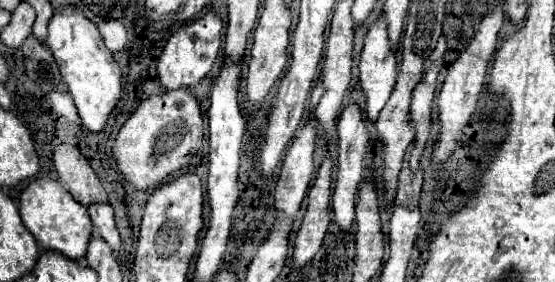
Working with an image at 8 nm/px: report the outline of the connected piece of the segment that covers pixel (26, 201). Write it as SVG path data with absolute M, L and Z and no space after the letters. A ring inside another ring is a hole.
M35 178L31 180L19 196L19 212L27 230L35 236L37 244L43 250L57 250L71 260L81 260L87 252L87 242L93 230L87 208L77 204L73 196L53 178Z

